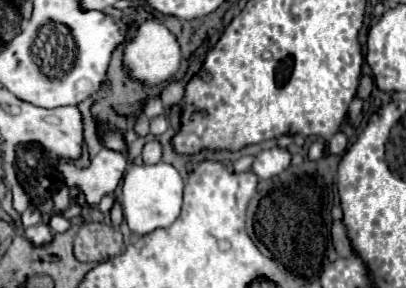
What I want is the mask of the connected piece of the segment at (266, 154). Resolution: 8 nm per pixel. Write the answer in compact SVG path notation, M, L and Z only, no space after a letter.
M272 147L272 149L260 151L256 155L252 171L260 179L270 179L270 177L282 173L284 169L288 169L290 163L292 163L292 153L286 147Z

